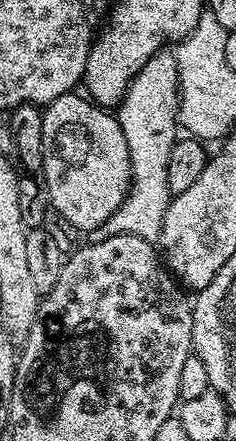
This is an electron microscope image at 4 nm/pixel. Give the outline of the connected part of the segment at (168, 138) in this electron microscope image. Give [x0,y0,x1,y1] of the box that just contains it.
[90,47,181,243]

